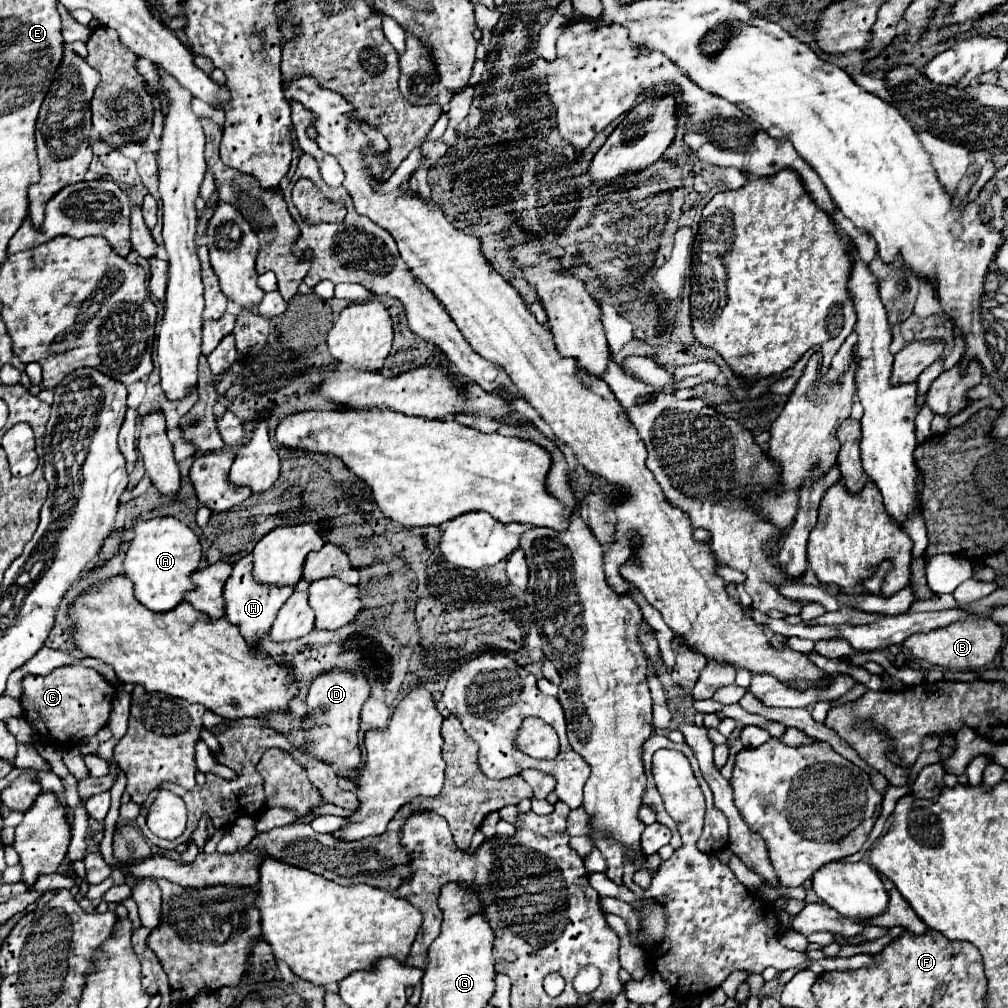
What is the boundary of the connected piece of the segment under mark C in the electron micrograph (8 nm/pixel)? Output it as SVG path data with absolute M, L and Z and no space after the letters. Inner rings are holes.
M63 666L47 676L25 676L21 704L25 718L37 734L53 736L59 746L77 744L95 736L113 712L113 698L117 690L97 670L85 666Z

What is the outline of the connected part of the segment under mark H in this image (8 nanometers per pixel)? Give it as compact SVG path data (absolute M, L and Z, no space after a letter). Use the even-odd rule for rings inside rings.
M247 554L239 562L233 564L233 574L229 576L225 584L225 618L231 618L233 624L241 628L241 634L245 640L249 640L251 646L257 646L257 642L269 632L279 608L285 604L285 600L293 594L293 586L277 586L277 584L263 584L255 582L251 578L253 570L253 556Z

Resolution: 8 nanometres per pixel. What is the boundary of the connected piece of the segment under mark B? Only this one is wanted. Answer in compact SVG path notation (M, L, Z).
M971 616L957 624L949 624L945 628L935 628L931 632L919 632L909 636L903 646L925 664L941 666L941 668L983 668L987 666L999 652L1003 640L1003 632L999 624L987 620L983 616Z

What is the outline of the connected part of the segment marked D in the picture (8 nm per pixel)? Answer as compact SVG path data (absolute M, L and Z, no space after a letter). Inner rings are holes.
M329 670L323 672L313 680L307 694L309 714L305 716L303 724L307 728L307 734L311 744L305 748L305 752L311 752L315 758L327 760L329 764L343 766L349 770L355 770L361 752L357 746L357 732L359 732L359 714L369 696L369 682L365 672L361 670Z

